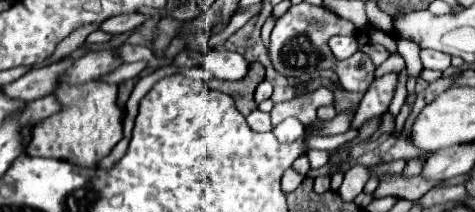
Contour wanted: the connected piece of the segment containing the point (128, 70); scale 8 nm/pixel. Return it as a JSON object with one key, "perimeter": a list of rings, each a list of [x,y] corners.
{"perimeter":[[[138,61],[138,63],[126,63],[126,65],[120,65],[120,67],[116,67],[114,71],[106,73],[106,75],[102,75],[100,79],[102,79],[104,83],[118,85],[118,83],[122,83],[122,81],[126,81],[126,79],[136,77],[136,75],[138,75],[138,73],[140,73],[144,67],[146,67],[146,61]]]}

